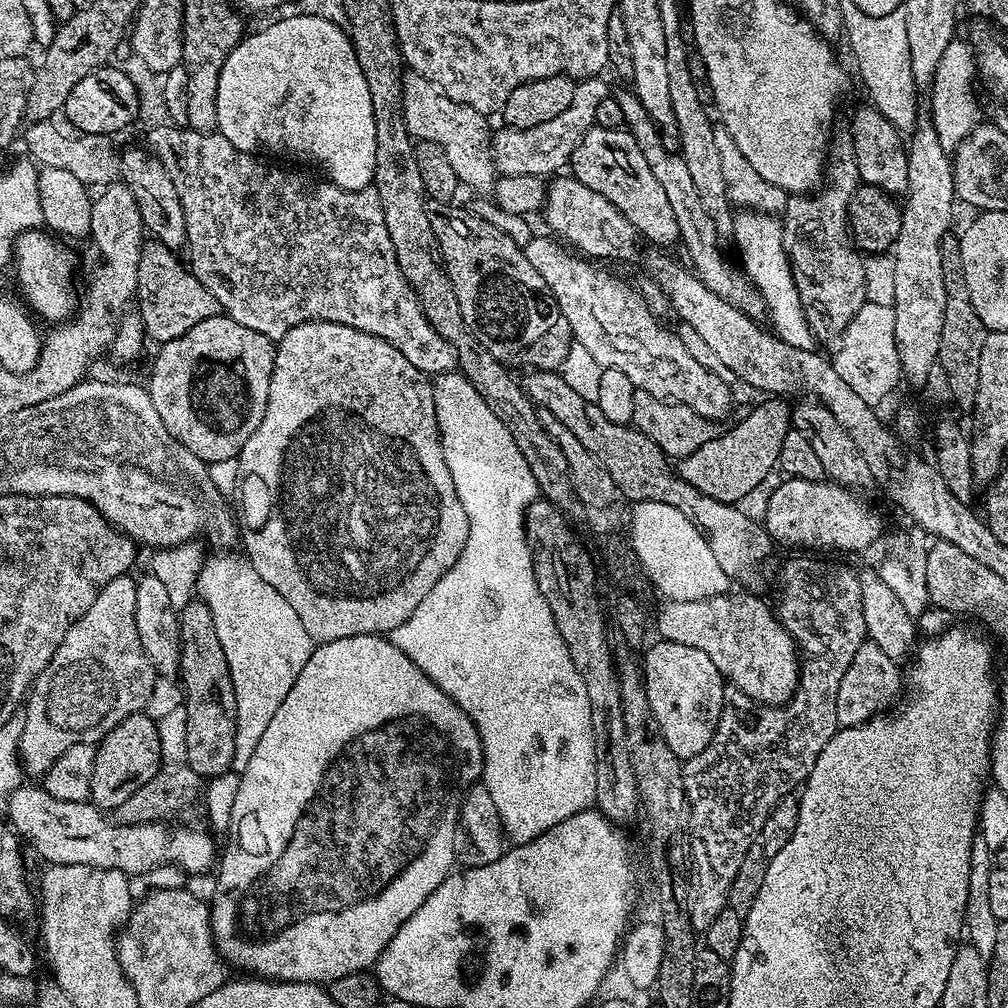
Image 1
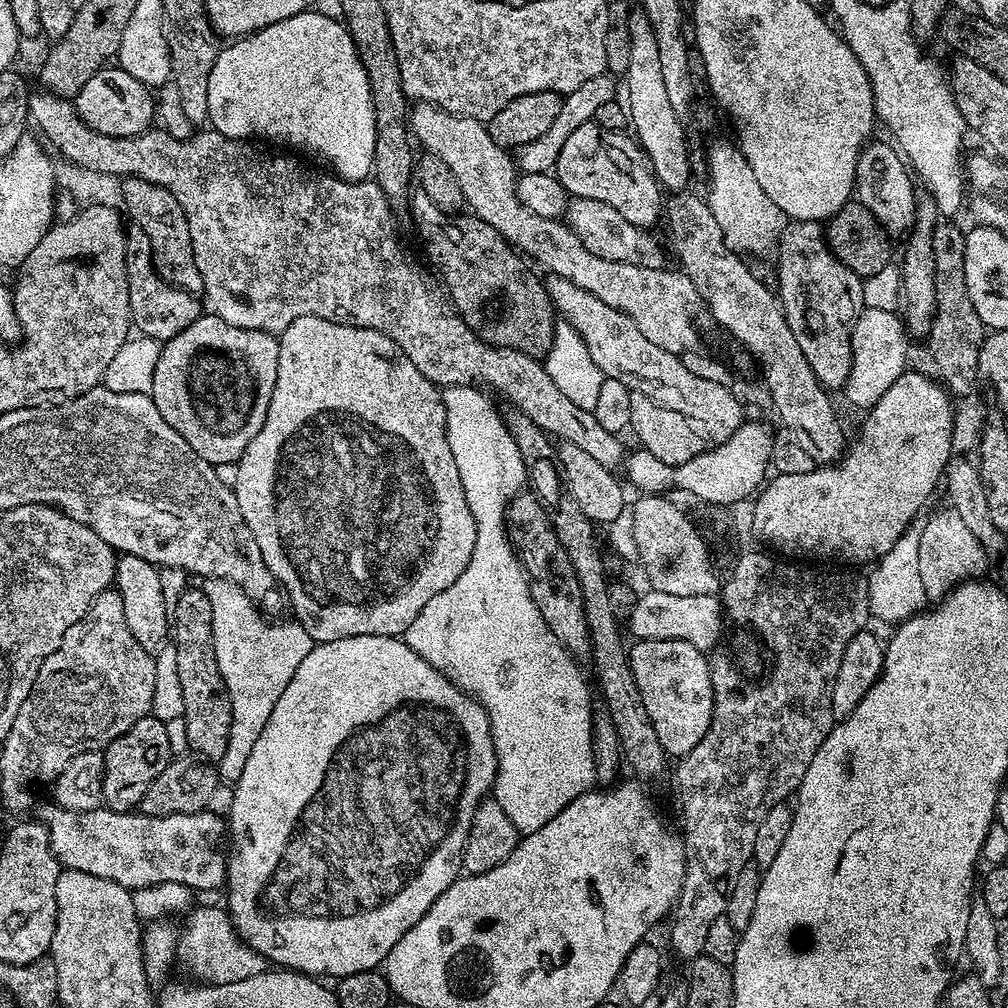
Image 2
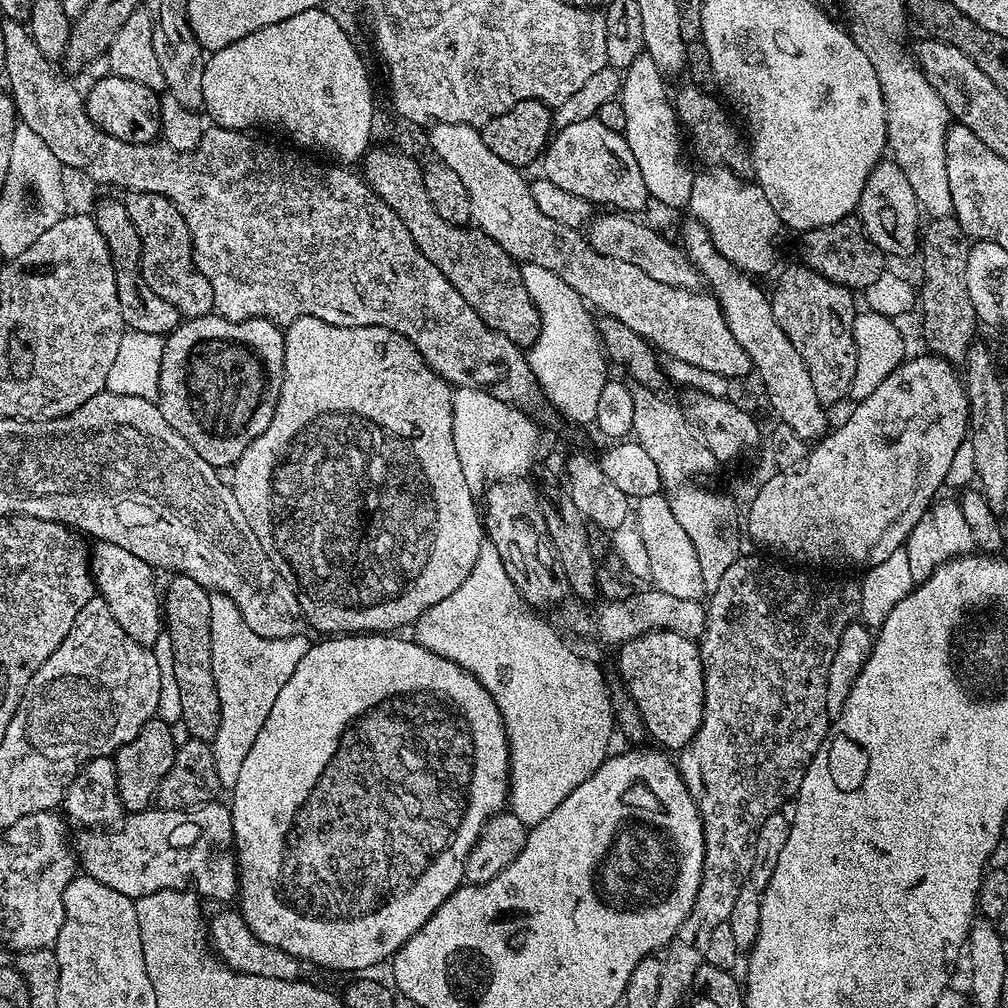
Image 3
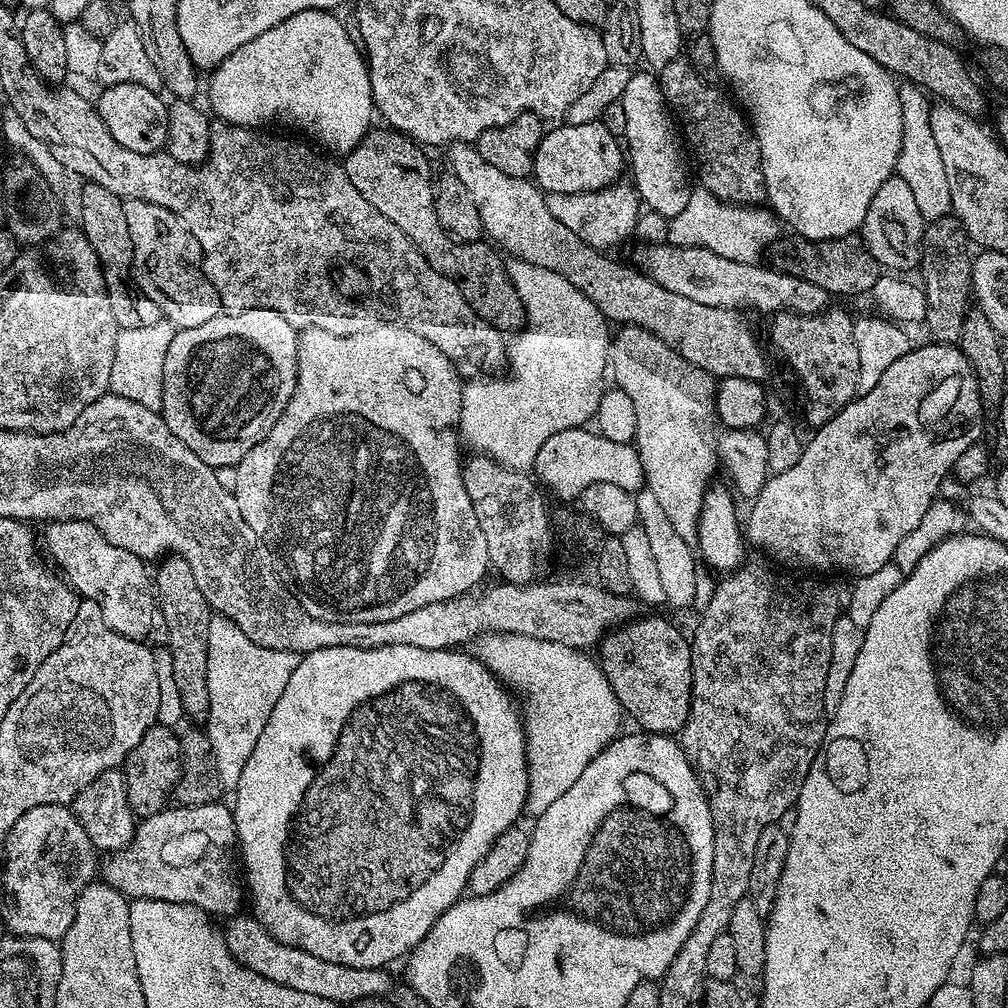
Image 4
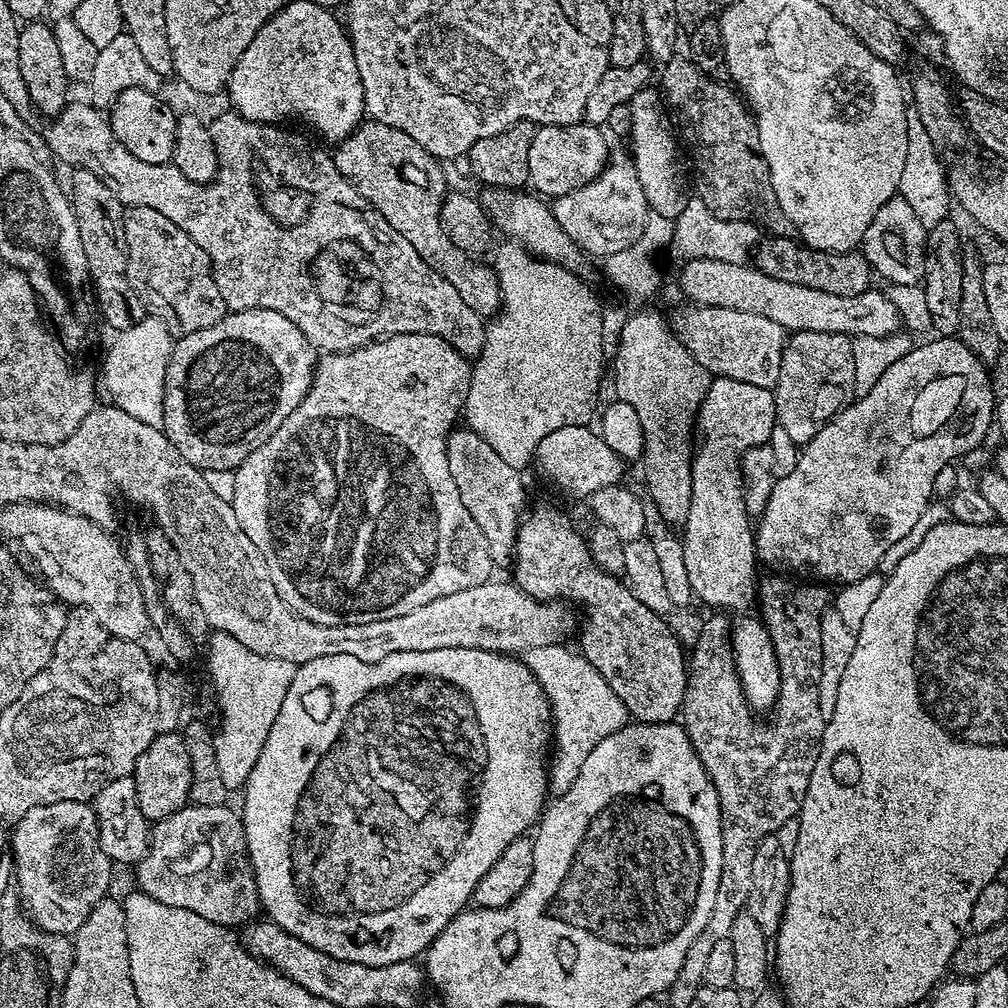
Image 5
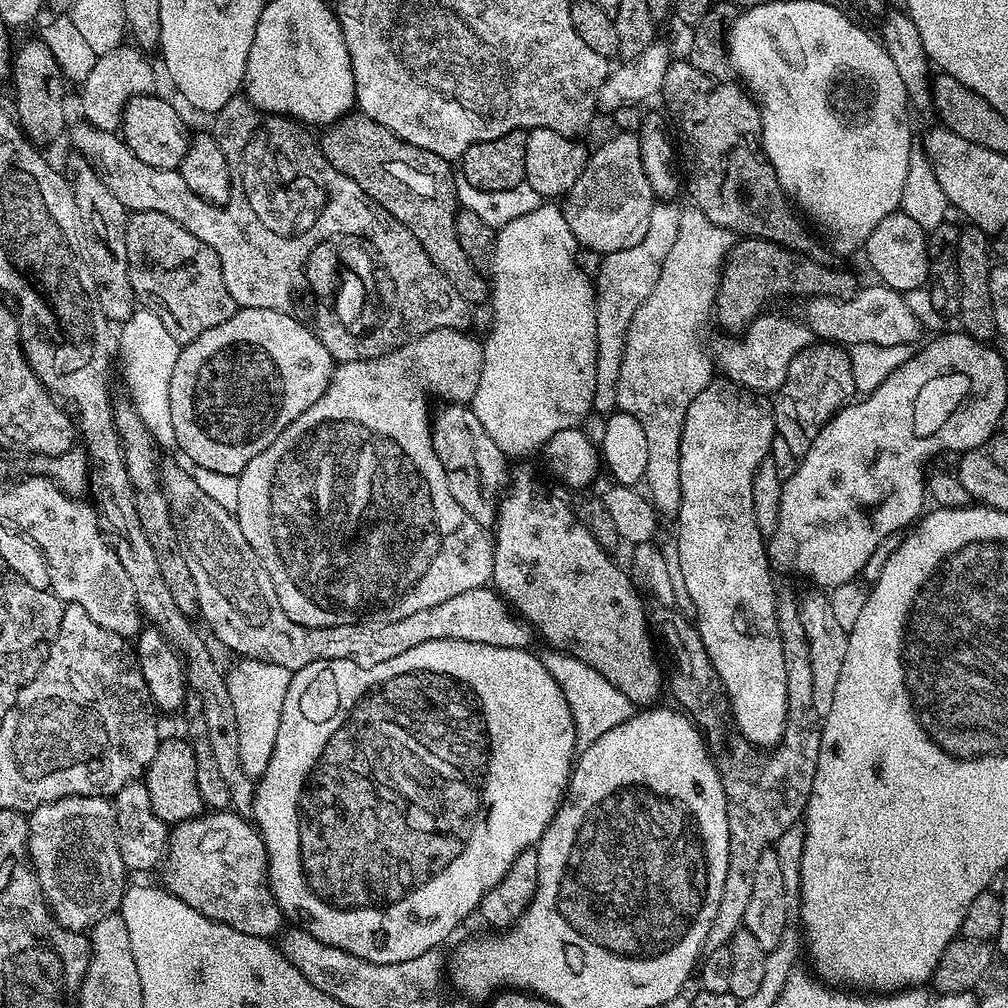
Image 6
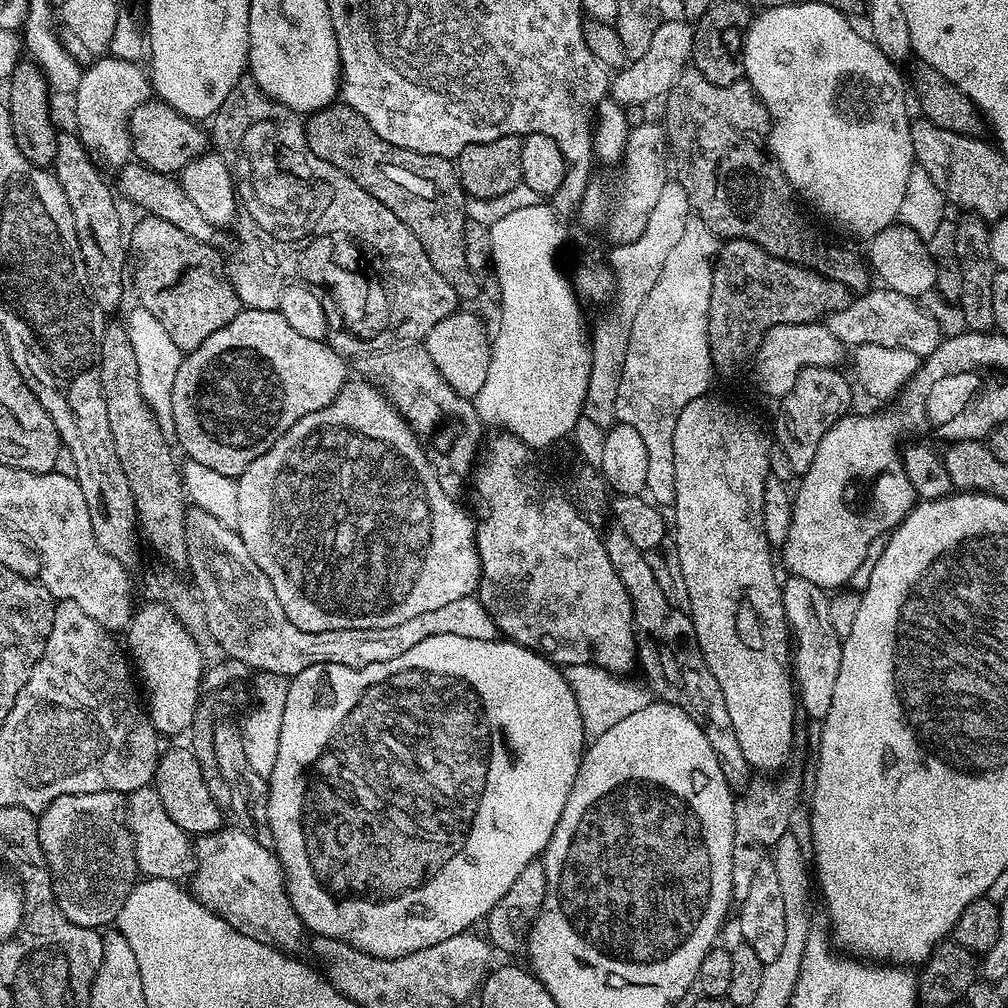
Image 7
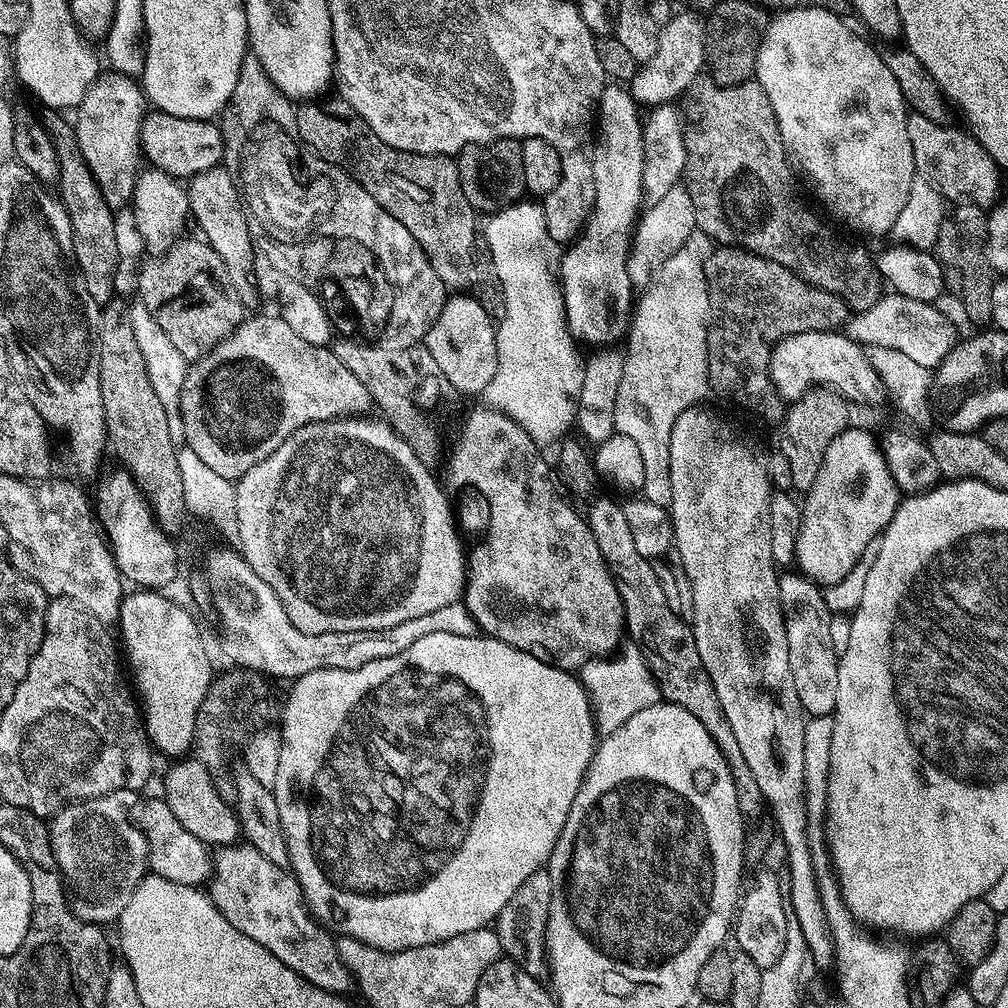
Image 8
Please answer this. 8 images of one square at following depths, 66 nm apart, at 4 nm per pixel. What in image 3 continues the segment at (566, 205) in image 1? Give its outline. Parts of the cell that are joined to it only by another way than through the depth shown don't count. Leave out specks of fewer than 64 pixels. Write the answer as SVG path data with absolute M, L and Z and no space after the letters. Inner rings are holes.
M615 210L605 211L605 216L593 219L587 225L586 235L588 244L598 254L606 258L618 258L621 262L630 262L638 266L638 270L650 274L654 282L662 282L666 286L678 286L689 290L696 290L701 287L702 281L698 270L690 262L684 249L679 243L667 240L660 232L655 232L648 224L639 224L639 219L631 215Z

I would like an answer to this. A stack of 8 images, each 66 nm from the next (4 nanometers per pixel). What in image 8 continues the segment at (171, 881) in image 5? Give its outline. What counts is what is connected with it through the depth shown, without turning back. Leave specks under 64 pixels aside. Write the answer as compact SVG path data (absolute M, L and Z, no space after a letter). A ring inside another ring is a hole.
M237 842L215 849L214 875L206 892L236 932L241 932L245 940L253 940L259 947L270 950L274 958L290 966L302 979L327 992L353 991L353 981L340 962L333 933L317 922L304 905L295 876L270 862L253 844Z

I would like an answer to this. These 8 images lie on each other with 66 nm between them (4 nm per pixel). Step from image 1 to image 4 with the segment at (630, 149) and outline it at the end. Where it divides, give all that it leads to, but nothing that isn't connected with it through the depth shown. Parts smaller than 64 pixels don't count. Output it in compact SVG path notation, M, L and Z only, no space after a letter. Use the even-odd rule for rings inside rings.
M599 122L595 124L561 123L561 128L549 127L544 133L542 142L536 151L532 176L535 183L545 193L561 192L562 194L578 194L579 192L593 192L608 188L621 179L620 171L626 168L626 152L621 141L606 126Z

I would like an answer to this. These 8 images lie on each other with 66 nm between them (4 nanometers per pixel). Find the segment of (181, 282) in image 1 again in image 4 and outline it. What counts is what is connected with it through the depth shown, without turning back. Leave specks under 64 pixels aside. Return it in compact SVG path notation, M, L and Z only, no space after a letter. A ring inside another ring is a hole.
M85 183L83 187L78 224L90 246L94 246L94 254L98 254L100 259L106 290L110 294L110 307L114 309L114 318L120 323L121 329L154 326L154 322L162 319L158 302L150 302L150 298L141 296L130 283L132 243L130 230L126 230L124 201L110 190L106 190L106 186Z

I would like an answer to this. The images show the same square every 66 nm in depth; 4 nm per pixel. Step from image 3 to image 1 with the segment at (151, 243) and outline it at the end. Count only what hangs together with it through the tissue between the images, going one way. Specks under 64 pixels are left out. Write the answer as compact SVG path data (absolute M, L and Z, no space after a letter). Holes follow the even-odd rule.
M147 147L128 148L119 155L118 176L138 202L138 210L147 235L159 240L167 248L183 249L188 239L184 207L174 186L174 178L170 178L170 174L164 169L164 163L152 155Z

